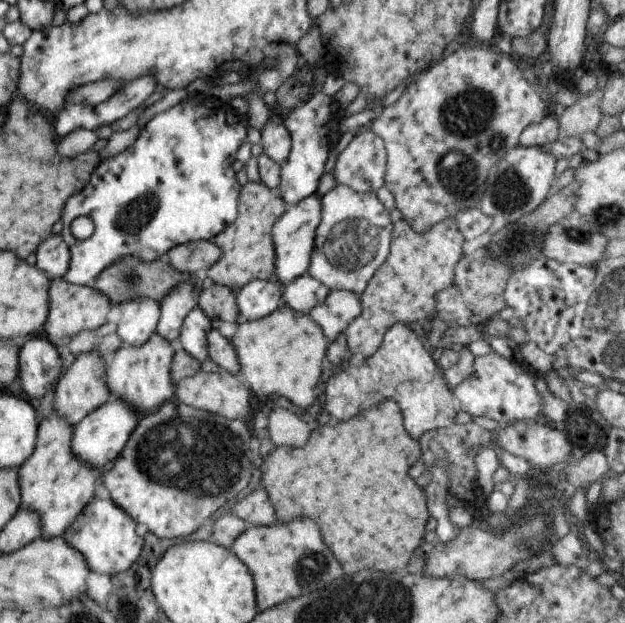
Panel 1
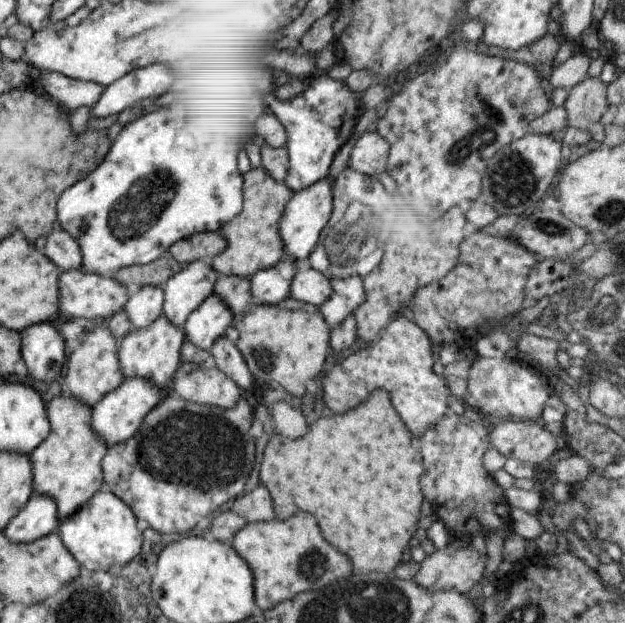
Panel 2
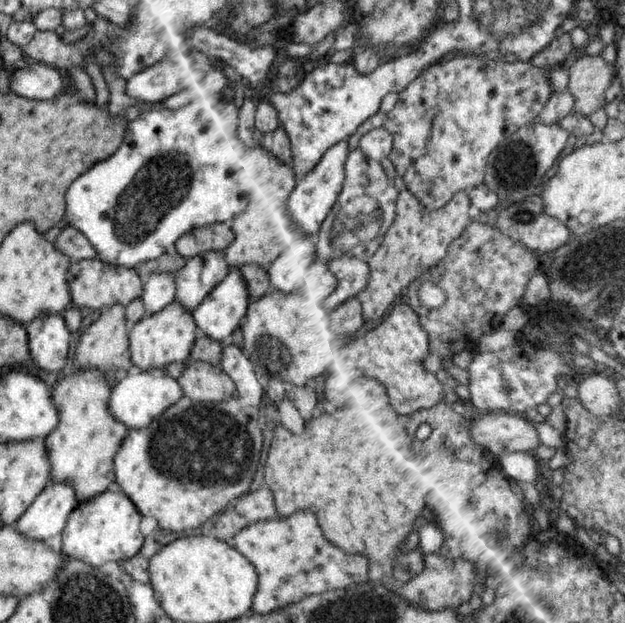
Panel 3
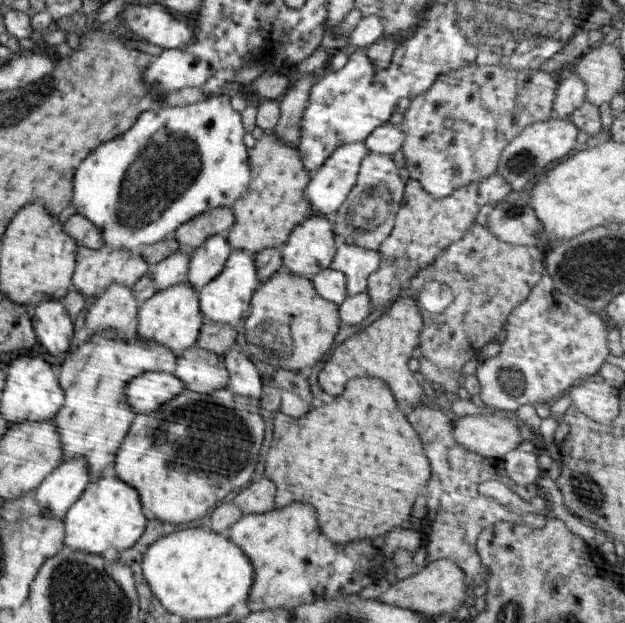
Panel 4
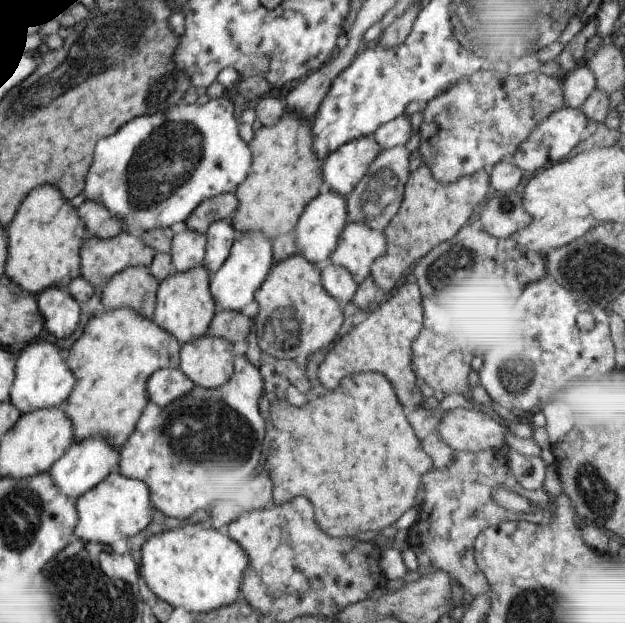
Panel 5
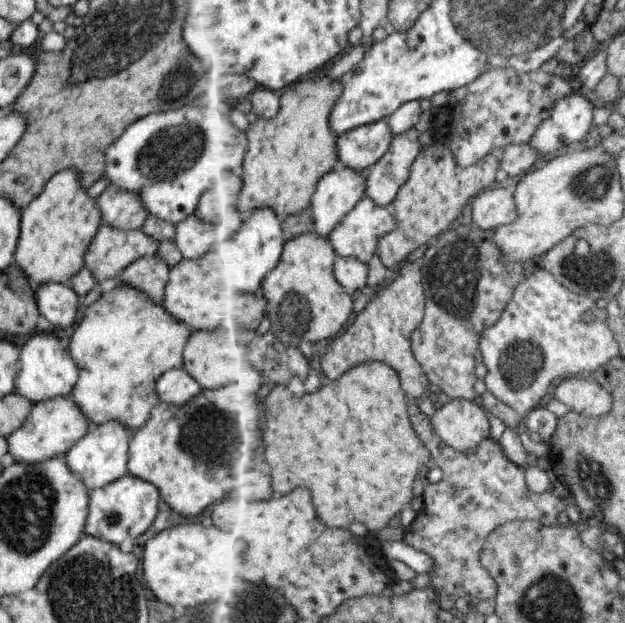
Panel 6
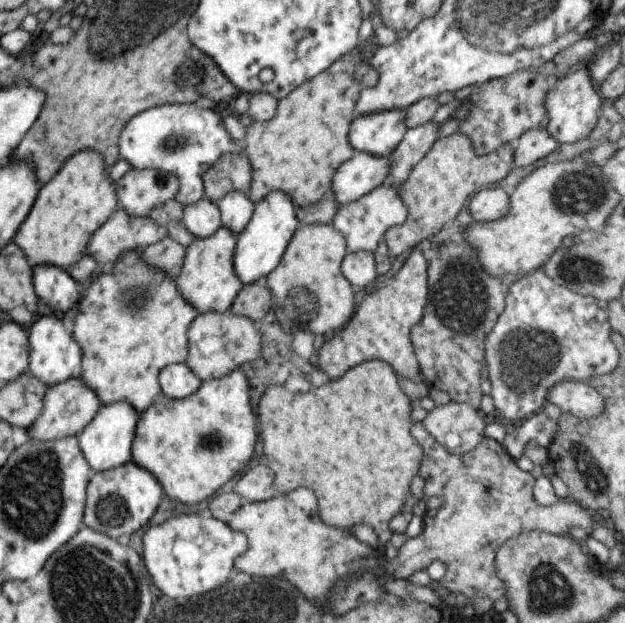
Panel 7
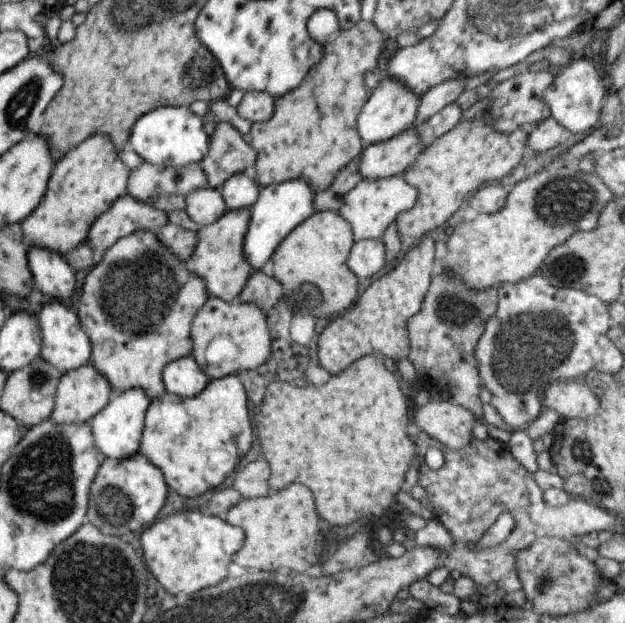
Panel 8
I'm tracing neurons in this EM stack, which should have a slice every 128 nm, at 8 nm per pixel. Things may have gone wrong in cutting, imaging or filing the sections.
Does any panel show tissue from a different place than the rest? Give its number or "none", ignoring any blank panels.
none

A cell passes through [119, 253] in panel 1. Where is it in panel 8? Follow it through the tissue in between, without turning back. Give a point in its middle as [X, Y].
[174, 136]

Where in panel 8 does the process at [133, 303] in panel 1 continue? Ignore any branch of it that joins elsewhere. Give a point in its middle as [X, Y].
[205, 206]

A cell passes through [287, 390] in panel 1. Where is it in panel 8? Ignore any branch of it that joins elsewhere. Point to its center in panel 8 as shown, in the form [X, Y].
[311, 263]

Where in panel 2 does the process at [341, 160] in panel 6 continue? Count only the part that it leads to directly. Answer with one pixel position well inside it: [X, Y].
[308, 212]

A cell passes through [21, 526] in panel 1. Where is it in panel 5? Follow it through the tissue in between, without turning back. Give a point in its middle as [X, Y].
[87, 463]

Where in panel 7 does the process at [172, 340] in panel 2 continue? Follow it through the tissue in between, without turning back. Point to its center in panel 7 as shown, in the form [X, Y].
[207, 282]

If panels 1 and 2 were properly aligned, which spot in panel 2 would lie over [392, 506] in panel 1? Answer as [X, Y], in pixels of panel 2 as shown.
[392, 506]

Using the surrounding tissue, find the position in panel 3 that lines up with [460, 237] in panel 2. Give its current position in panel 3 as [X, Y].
[458, 234]

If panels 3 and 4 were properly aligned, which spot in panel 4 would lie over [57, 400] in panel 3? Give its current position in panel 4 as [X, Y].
[55, 397]

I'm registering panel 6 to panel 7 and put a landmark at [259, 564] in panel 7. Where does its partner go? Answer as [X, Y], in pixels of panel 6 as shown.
[259, 560]

